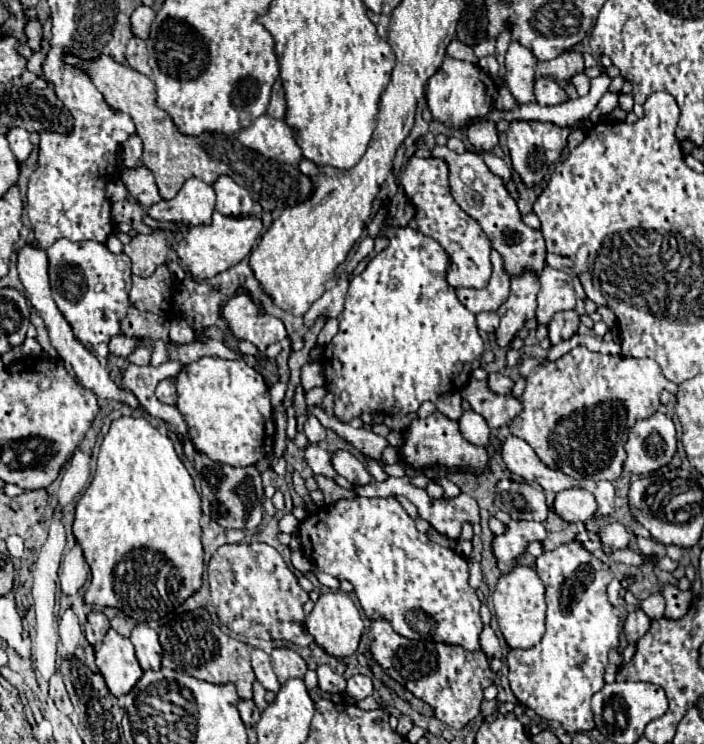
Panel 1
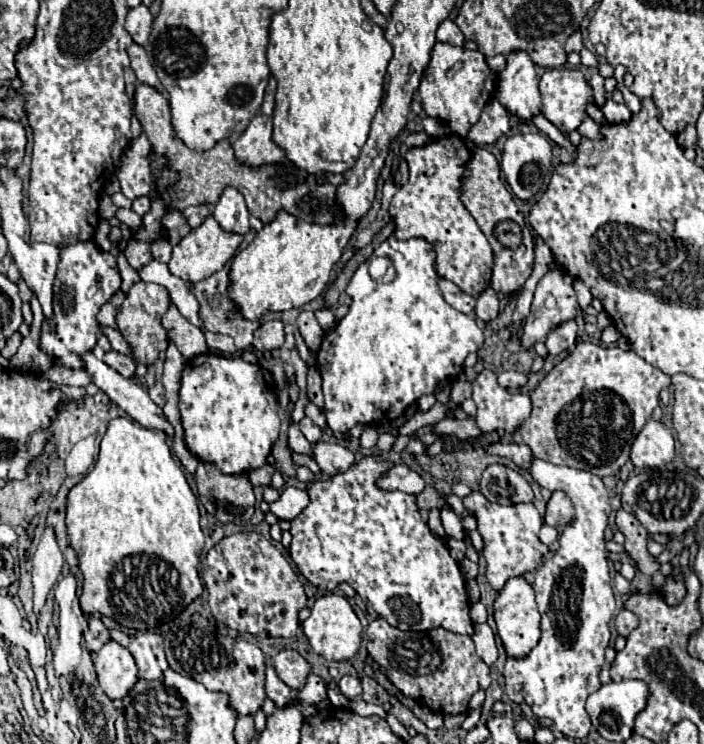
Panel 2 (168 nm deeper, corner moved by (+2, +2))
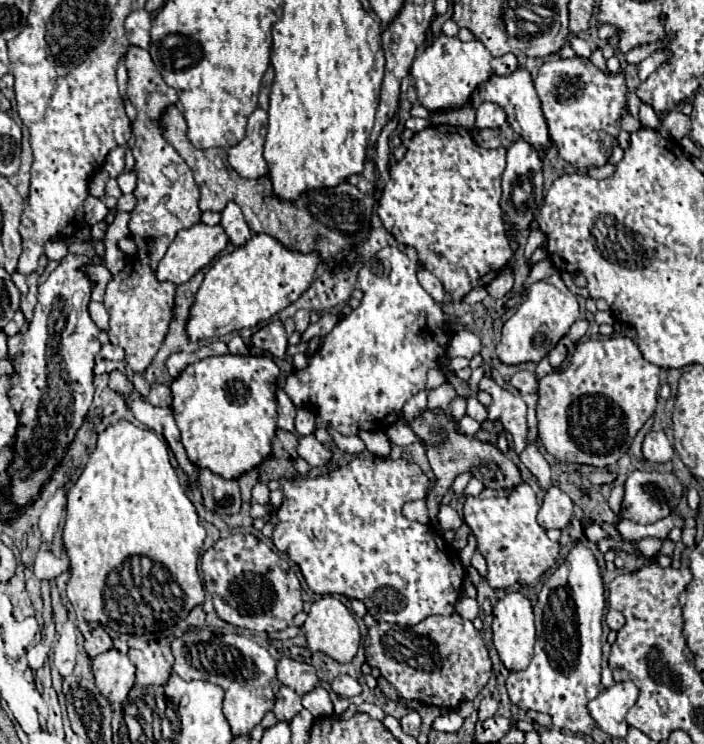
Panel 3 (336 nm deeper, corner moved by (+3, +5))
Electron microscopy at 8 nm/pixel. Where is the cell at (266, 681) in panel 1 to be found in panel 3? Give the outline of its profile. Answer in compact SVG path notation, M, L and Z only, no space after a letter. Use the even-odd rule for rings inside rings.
M280 687L278 691L278 699L276 699L276 707L274 707L274 715L278 721L284 721L284 723L290 723L298 713L302 711L302 703L300 703L300 697L288 689L288 687Z

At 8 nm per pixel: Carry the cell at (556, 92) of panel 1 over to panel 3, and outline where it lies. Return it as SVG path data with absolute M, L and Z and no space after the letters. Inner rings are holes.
M588 57L550 59L538 69L534 87L542 103L550 139L558 147L560 157L578 171L602 167L618 145L620 119L628 113L624 73L606 75Z

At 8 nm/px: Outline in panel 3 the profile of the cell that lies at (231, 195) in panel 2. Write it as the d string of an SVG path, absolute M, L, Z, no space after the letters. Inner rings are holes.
M230 201L228 207L222 211L222 221L220 221L220 225L224 227L230 243L236 245L236 247L242 247L242 245L252 237L252 231L250 231L250 227L246 225L240 207L238 207L234 201Z

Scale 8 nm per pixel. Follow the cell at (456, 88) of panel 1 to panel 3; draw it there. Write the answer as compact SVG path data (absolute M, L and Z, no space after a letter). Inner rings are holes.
M446 35L436 37L426 51L418 51L410 69L410 75L414 77L414 85L418 91L418 101L428 111L462 107L470 99L472 91L480 83L490 79L492 75L490 61L492 61L490 51L478 39L464 43L458 37L446 37Z

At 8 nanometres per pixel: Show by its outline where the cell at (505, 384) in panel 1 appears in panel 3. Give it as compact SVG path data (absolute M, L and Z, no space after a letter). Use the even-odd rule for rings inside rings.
M520 371L520 373L516 373L516 375L512 377L510 385L516 387L522 395L526 395L526 393L536 393L536 391L538 391L538 379L536 379L534 373L530 373L530 371Z

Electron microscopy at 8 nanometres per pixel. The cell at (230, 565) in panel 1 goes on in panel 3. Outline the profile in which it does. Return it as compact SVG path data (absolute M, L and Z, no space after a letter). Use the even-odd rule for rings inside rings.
M232 533L216 541L214 547L202 555L200 567L204 575L204 585L214 599L214 609L220 615L220 619L224 619L226 623L232 623L236 627L254 629L254 631L272 633L272 631L282 631L288 625L292 625L294 615L302 611L302 597L300 597L302 587L300 587L300 581L294 569L278 553L274 553L264 541L260 541L254 535Z

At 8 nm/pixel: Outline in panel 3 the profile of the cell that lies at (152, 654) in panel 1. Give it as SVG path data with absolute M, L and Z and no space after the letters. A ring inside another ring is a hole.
M151 641L146 649L142 651L136 651L136 649L130 649L128 651L128 657L130 661L136 665L136 683L146 687L146 685L164 685L168 683L168 677L170 677L170 671L172 671L172 655L170 655L170 649L166 645L162 645L157 641Z

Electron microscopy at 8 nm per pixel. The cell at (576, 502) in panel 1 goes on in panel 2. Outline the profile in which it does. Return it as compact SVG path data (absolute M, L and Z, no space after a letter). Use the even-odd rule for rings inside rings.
M553 492L551 500L547 502L547 512L545 512L545 524L549 526L567 526L575 516L575 506L571 498L565 492Z

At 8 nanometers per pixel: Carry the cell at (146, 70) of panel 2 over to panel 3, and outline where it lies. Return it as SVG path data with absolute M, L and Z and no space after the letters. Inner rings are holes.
M130 47L126 53L126 67L128 67L128 99L134 103L138 115L132 121L132 133L136 143L132 145L132 155L136 159L136 189L134 189L134 197L136 197L136 207L132 209L132 217L130 217L130 239L136 243L138 251L132 257L126 257L126 265L120 273L112 275L108 287L106 287L106 295L104 295L104 307L112 317L112 333L108 329L110 335L110 343L120 345L126 351L126 363L132 369L132 385L136 387L136 391L140 393L140 397L144 401L148 401L148 391L150 385L144 381L144 377L140 375L152 361L152 357L156 355L156 351L160 349L160 343L164 341L166 333L168 333L168 325L172 319L172 307L174 307L174 285L172 283L160 283L154 275L156 263L162 259L162 255L166 253L168 245L174 241L176 233L180 229L190 229L192 225L200 223L200 215L202 211L198 209L198 199L200 199L200 191L196 187L196 181L192 177L192 169L186 165L186 161L176 153L176 149L164 139L164 129L160 125L166 109L170 105L178 103L178 95L172 87L168 87L160 75L160 71L156 71L156 65L152 63L152 57L146 49L142 47Z

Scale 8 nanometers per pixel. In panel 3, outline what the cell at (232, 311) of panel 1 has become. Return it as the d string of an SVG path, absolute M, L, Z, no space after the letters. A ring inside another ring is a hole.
M272 319L268 325L264 325L260 331L256 331L252 335L252 344L258 349L264 349L268 353L272 353L274 357L286 359L288 353L288 339L286 339L286 331L280 319Z

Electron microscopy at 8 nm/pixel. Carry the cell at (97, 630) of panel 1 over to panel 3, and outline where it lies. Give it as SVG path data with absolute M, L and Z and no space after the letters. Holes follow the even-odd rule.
M96 627L96 629L90 631L90 635L86 637L84 649L86 649L86 653L88 653L90 657L96 657L96 655L112 649L112 639L110 639L110 635L104 631L104 627Z

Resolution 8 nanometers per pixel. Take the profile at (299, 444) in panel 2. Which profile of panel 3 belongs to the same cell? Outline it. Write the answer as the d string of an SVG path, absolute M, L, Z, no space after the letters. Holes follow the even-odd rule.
M282 389L276 391L276 401L278 401L278 427L294 433L294 417L296 417L294 403Z

